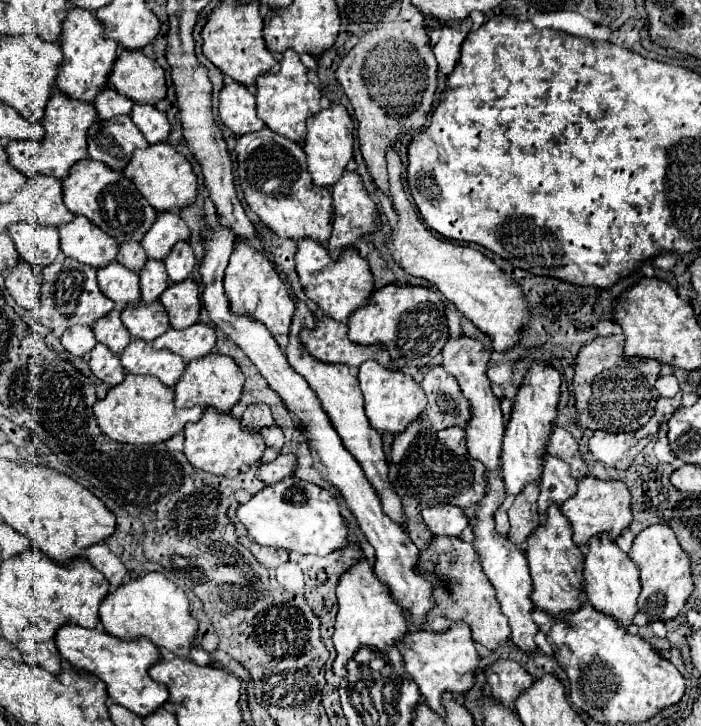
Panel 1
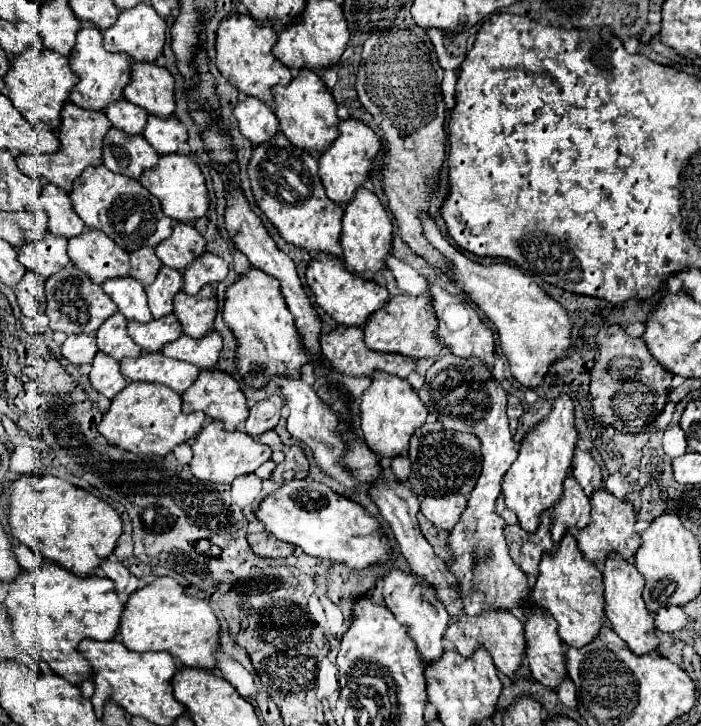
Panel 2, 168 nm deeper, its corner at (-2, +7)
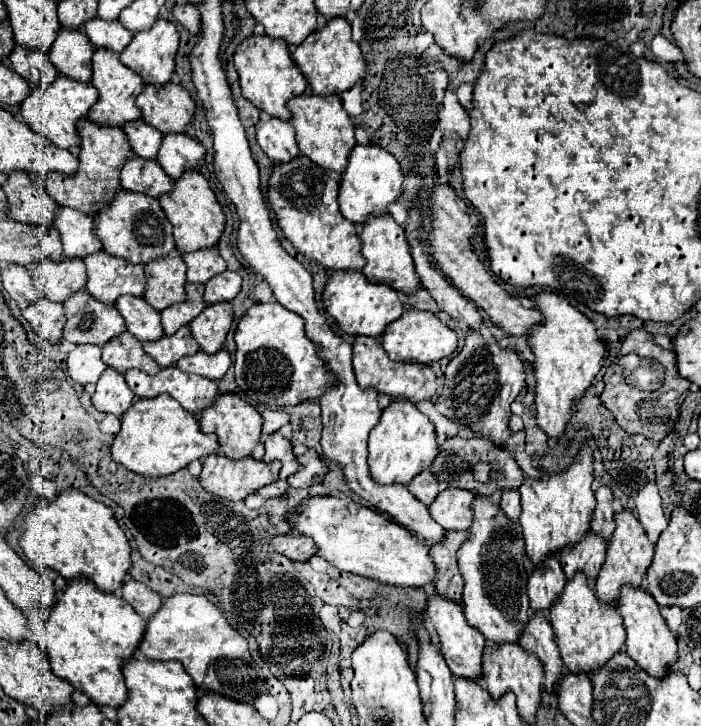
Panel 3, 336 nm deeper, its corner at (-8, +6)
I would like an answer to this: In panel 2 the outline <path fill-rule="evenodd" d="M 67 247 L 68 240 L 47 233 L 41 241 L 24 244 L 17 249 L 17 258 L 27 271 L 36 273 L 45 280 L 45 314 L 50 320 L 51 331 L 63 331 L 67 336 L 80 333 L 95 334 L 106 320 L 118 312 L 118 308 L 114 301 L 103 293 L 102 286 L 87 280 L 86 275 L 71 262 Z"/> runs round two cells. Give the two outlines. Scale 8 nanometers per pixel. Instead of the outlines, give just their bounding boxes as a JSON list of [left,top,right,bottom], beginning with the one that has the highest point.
[[17,233,71,280],[45,262,118,336]]

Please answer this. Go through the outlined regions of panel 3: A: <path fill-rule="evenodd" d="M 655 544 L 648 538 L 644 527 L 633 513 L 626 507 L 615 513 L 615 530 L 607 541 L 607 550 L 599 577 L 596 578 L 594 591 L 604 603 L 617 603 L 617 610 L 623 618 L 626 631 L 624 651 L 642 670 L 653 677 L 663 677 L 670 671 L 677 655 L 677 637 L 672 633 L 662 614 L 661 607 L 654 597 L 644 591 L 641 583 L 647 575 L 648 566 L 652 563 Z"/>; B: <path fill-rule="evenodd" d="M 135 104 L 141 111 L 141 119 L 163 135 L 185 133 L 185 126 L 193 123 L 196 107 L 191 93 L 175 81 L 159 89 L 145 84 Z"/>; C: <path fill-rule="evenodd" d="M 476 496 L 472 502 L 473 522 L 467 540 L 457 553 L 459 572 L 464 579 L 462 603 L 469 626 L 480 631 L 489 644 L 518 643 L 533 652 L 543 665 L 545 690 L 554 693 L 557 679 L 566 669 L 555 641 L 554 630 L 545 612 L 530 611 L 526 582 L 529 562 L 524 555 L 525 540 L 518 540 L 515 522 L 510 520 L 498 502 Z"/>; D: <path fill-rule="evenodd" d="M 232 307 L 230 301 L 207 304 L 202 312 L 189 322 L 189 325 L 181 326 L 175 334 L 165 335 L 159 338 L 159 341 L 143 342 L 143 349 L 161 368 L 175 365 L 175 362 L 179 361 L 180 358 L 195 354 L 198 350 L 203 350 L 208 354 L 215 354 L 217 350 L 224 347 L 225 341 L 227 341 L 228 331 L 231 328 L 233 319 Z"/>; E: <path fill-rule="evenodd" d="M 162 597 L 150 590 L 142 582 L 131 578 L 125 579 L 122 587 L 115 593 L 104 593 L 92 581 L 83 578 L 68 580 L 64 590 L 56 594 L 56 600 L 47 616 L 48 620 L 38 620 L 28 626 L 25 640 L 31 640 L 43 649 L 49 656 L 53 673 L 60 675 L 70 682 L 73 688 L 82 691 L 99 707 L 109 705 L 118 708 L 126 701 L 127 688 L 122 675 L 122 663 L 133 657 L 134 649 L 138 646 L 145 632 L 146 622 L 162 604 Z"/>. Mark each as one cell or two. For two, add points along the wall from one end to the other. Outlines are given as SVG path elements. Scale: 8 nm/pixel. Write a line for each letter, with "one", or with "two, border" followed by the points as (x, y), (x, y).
A: two, border (639, 586), (625, 584), (619, 590), (617, 602)
B: one
C: two, border (532, 612), (519, 633), (518, 642)
D: two, border (189, 325), (192, 337), (200, 349)
E: two, border (119, 592), (132, 608), (146, 621)

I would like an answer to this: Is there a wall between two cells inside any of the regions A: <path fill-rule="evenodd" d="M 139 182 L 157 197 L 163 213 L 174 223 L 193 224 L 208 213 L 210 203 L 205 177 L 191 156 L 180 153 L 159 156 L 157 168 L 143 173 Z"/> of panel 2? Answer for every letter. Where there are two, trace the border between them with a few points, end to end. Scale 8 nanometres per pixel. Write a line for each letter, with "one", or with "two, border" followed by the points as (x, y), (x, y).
A: one

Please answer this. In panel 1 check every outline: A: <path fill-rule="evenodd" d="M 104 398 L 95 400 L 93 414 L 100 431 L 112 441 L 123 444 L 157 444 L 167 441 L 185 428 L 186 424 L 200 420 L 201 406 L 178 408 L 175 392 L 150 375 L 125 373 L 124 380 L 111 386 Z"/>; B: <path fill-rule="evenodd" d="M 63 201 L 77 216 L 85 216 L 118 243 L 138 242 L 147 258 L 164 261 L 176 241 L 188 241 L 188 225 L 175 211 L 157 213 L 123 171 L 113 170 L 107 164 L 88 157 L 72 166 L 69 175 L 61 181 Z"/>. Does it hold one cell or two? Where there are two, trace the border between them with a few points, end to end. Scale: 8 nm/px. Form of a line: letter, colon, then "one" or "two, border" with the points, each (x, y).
A: one
B: two, border (157, 213), (148, 228), (139, 242)

